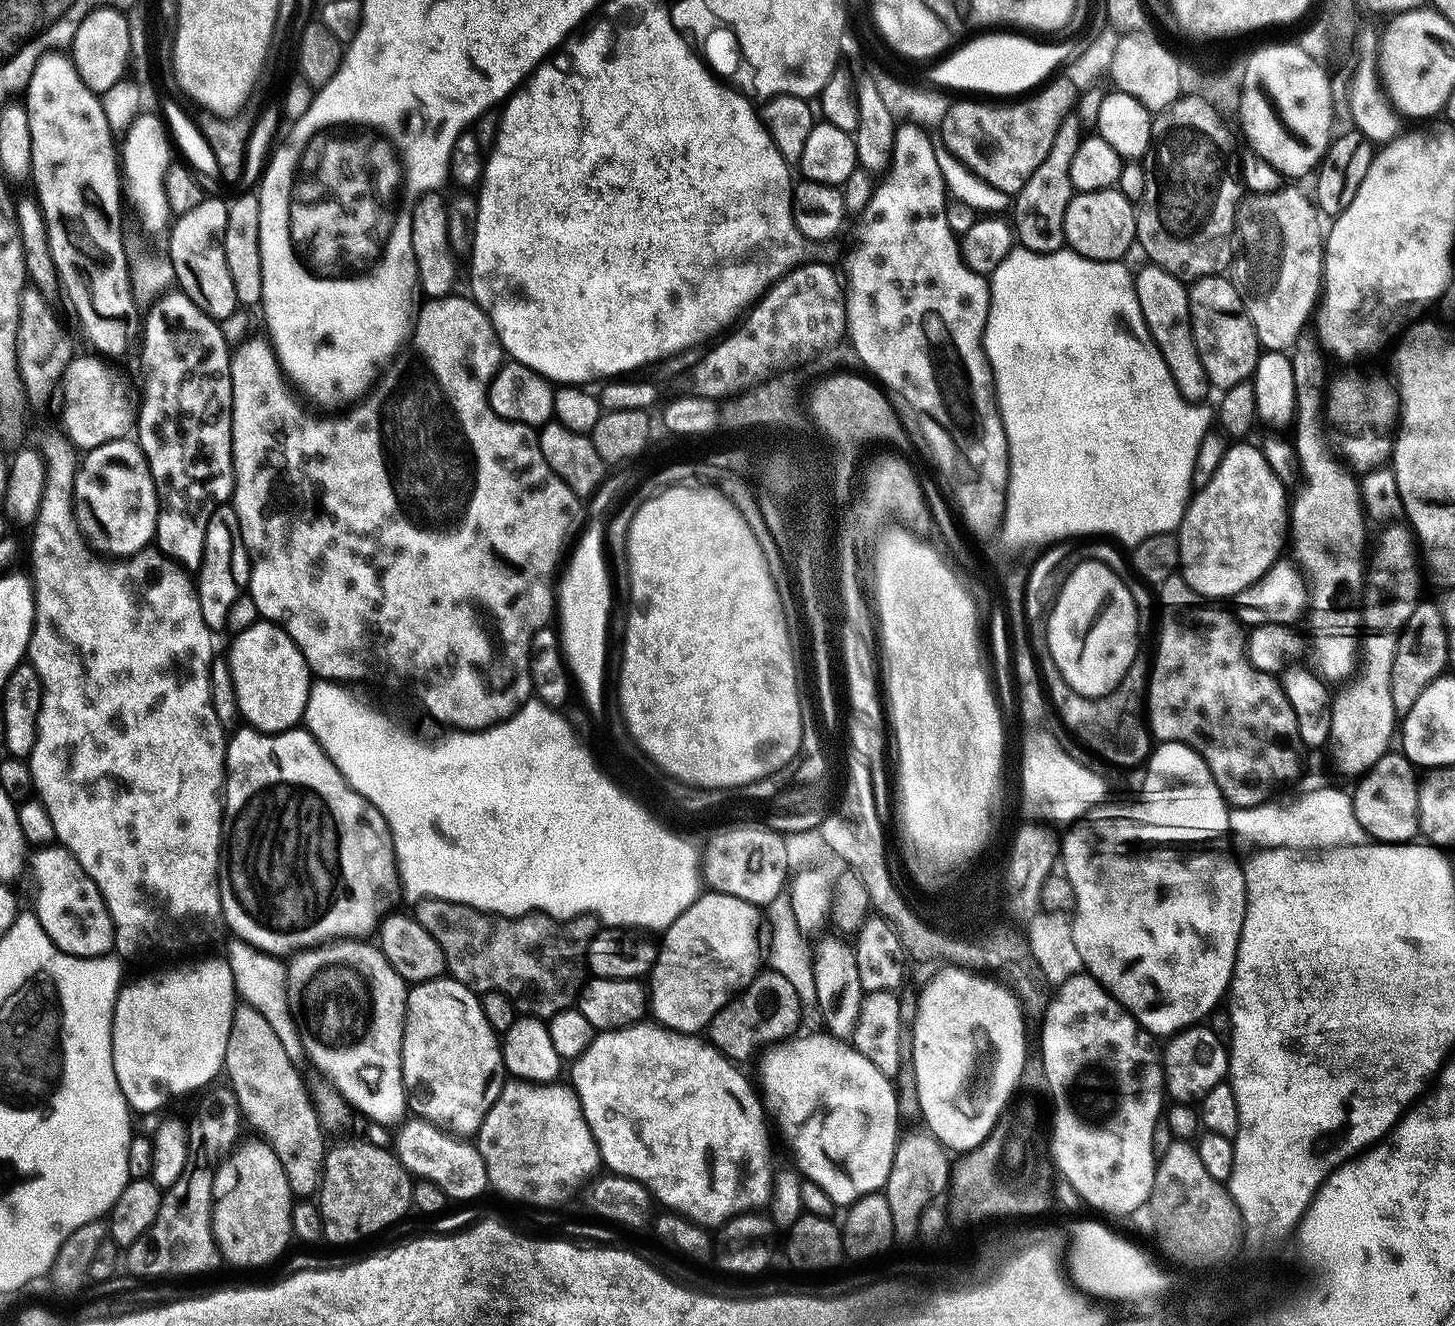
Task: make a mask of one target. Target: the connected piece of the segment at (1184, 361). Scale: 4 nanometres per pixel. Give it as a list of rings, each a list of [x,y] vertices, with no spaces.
[[[1148,262],[1145,265],[1145,268],[1135,269],[1134,272],[1138,302],[1142,306],[1142,318],[1146,318],[1146,326],[1162,358],[1166,358],[1166,366],[1182,398],[1193,402],[1207,401],[1210,385],[1206,366],[1202,366],[1202,358],[1198,358],[1198,346],[1194,342],[1192,315],[1185,281],[1181,277],[1170,274],[1164,268],[1159,268],[1154,263]]]

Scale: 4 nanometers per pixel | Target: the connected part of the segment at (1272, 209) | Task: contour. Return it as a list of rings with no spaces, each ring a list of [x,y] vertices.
[[[1281,186],[1275,188],[1273,192],[1253,192],[1245,195],[1241,199],[1240,204],[1236,207],[1236,230],[1234,233],[1235,239],[1238,241],[1238,247],[1234,252],[1234,263],[1230,268],[1230,279],[1232,285],[1238,290],[1238,294],[1242,298],[1242,306],[1246,310],[1246,314],[1250,318],[1250,322],[1254,322],[1254,330],[1256,337],[1260,339],[1261,349],[1269,352],[1288,352],[1296,347],[1296,340],[1300,336],[1305,335],[1307,326],[1313,319],[1316,311],[1316,305],[1320,299],[1322,291],[1322,281],[1324,278],[1324,242],[1326,239],[1326,224],[1322,219],[1322,213],[1316,207],[1315,199],[1311,195],[1308,196],[1300,188],[1287,188]]]

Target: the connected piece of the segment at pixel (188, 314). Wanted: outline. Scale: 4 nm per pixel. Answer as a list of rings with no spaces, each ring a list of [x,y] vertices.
[[[168,290],[164,292],[163,295],[157,296],[154,300],[151,301],[150,307],[152,309],[149,310],[148,313],[143,313],[142,316],[142,324],[144,320],[144,341],[140,344],[140,368],[144,371],[144,385],[140,388],[140,408],[138,404],[138,411],[134,416],[134,439],[137,444],[139,444],[140,449],[142,450],[142,454],[146,458],[146,462],[150,468],[150,474],[152,475],[152,482],[156,487],[156,498],[160,504],[160,512],[156,516],[156,534],[154,537],[154,544],[160,552],[164,554],[169,560],[179,562],[185,569],[196,570],[199,569],[200,559],[202,558],[202,554],[204,553],[204,543],[206,542],[206,526],[210,522],[210,518],[212,517],[212,511],[216,509],[217,504],[222,504],[232,499],[232,490],[236,486],[236,478],[232,475],[232,379],[230,378],[230,366],[232,365],[232,358],[230,355],[230,342],[224,336],[224,329],[221,327],[217,321],[213,320],[212,317],[208,316],[202,310],[198,310],[198,306],[194,306],[194,302],[185,292],[181,292],[179,290]]]

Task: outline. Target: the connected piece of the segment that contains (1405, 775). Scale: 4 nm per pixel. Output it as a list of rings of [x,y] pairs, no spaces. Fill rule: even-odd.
[[[1390,750],[1378,758],[1372,769],[1359,777],[1355,784],[1356,792],[1351,793],[1354,814],[1362,830],[1366,830],[1373,840],[1382,844],[1406,844],[1417,839],[1420,830],[1418,768],[1407,756]]]

